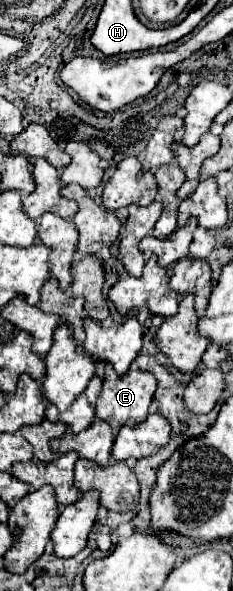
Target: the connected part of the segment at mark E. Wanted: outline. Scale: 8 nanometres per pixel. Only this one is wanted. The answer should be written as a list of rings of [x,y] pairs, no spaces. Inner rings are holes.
[[[105,365],[105,381],[103,381],[101,397],[97,399],[95,415],[101,421],[111,423],[117,429],[123,425],[135,425],[137,421],[145,421],[145,417],[149,413],[151,399],[155,395],[155,387],[157,387],[157,381],[151,371],[129,369],[127,373],[119,375],[119,373],[115,373],[115,369],[111,365]]]

